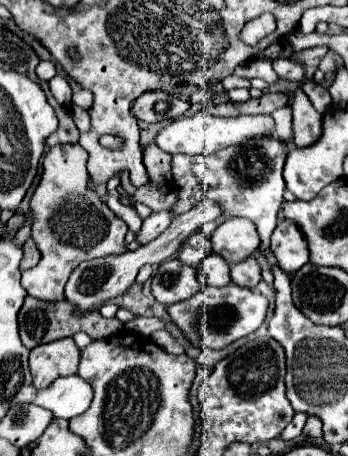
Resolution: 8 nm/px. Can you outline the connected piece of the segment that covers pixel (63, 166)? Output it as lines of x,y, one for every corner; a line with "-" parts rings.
63,144
51,148
43,158
41,180
29,200
33,214
31,238
35,240
41,260
23,272
21,284
29,296
39,300
63,300
63,288
69,274
83,260
123,254
127,224
103,202
103,188
91,186
87,172
87,150
79,144

